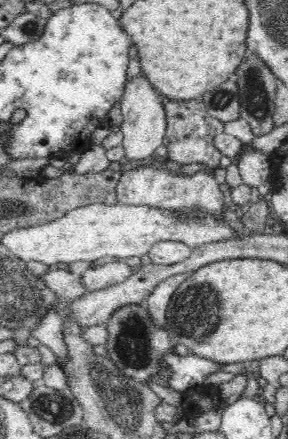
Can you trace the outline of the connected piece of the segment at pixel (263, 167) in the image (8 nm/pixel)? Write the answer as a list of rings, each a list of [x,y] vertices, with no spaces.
[[[248,149],[241,154],[237,163],[243,183],[251,187],[258,187],[268,181],[272,174],[272,161],[268,153],[258,149]]]

